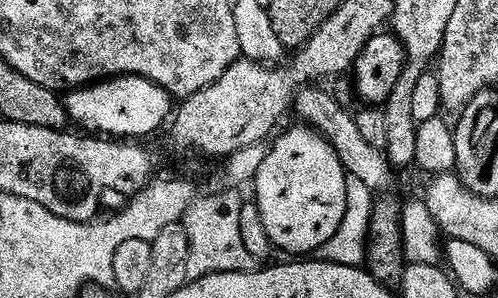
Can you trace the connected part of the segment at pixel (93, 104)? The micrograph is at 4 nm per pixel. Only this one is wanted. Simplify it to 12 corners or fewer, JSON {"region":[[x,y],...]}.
{"region":[[138,75],[102,78],[63,102],[78,128],[141,137],[171,96]]}

